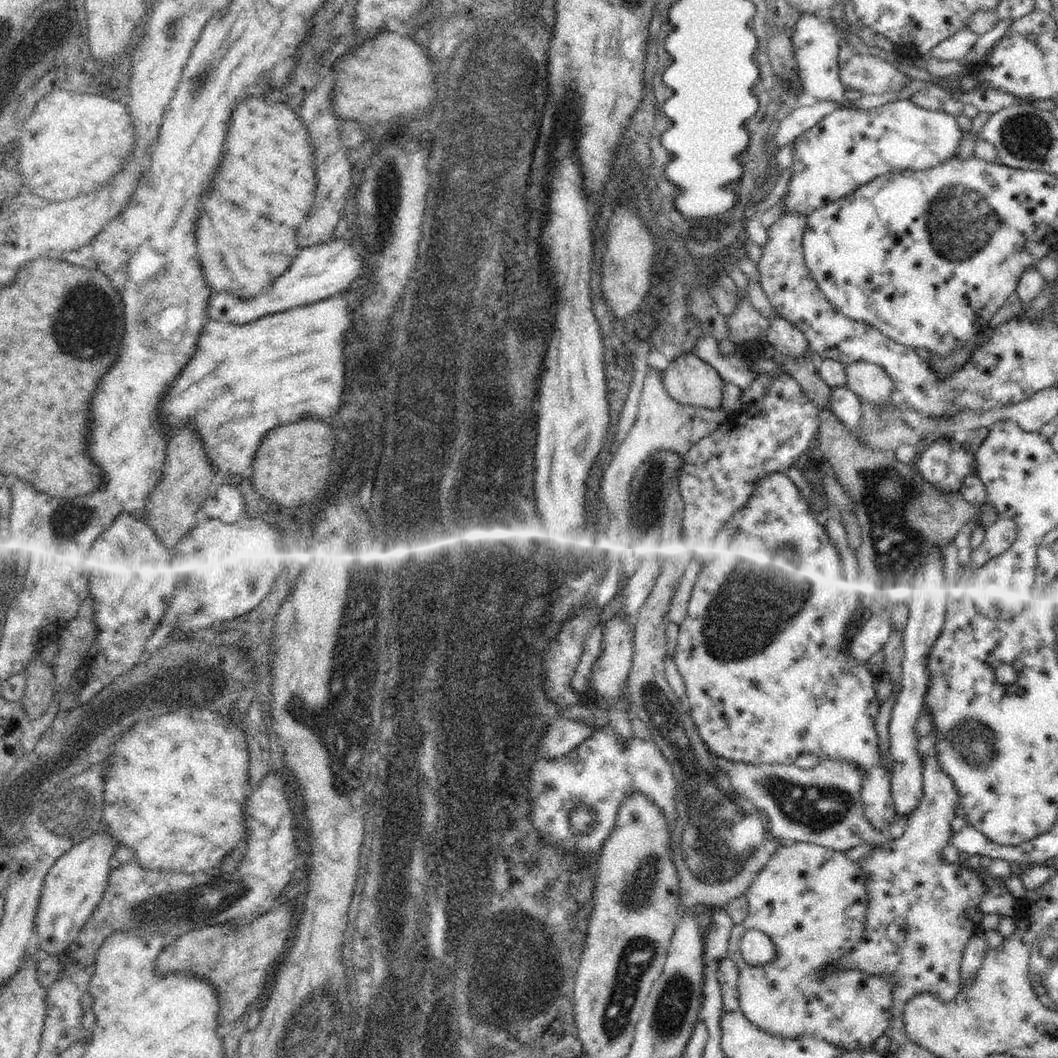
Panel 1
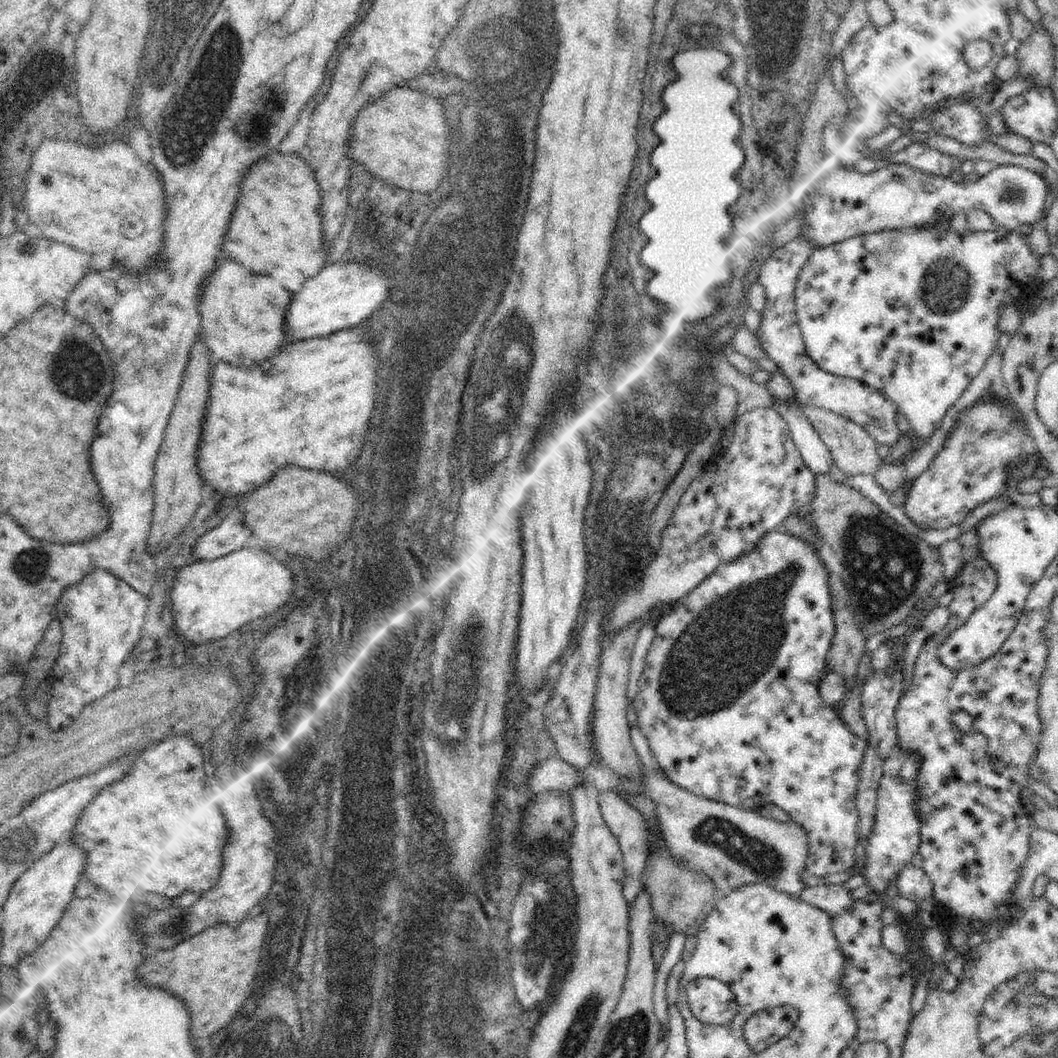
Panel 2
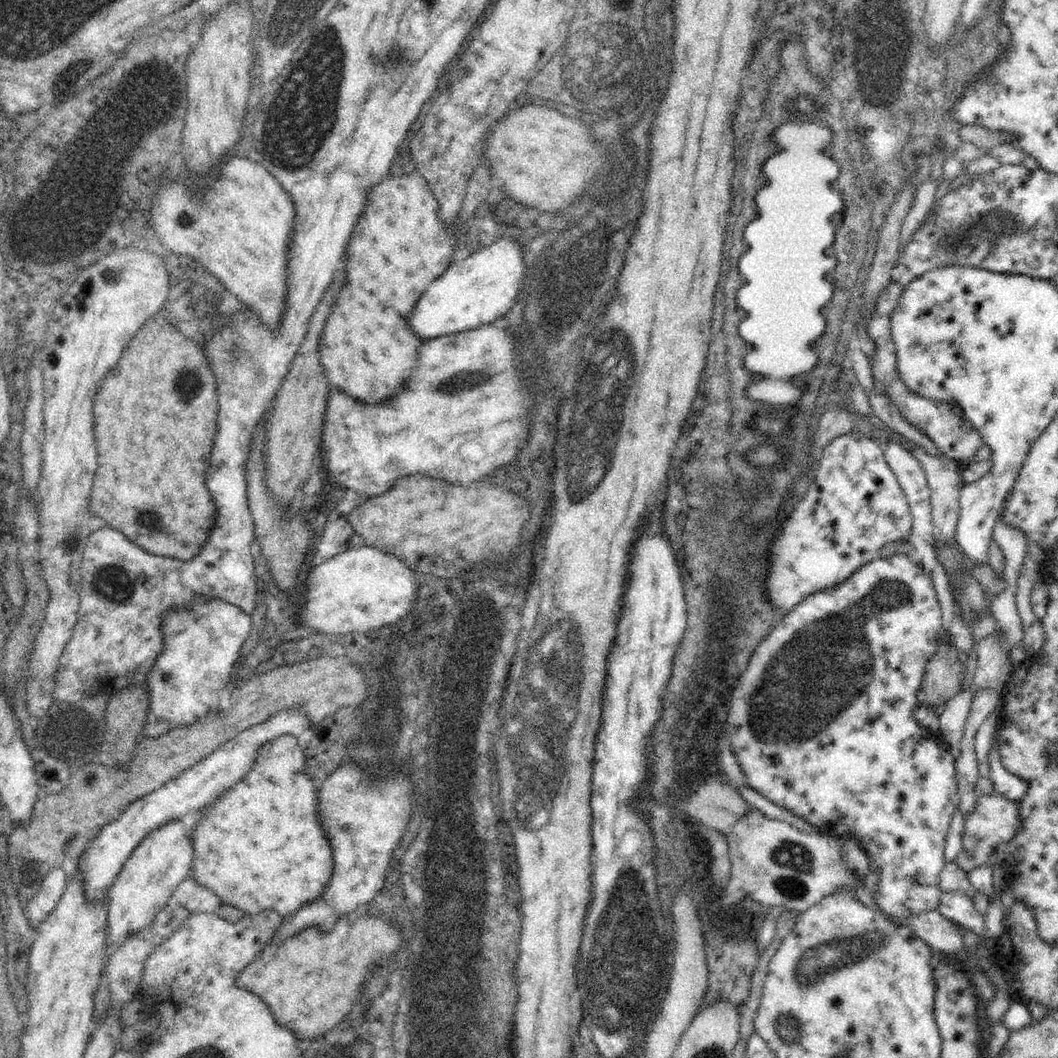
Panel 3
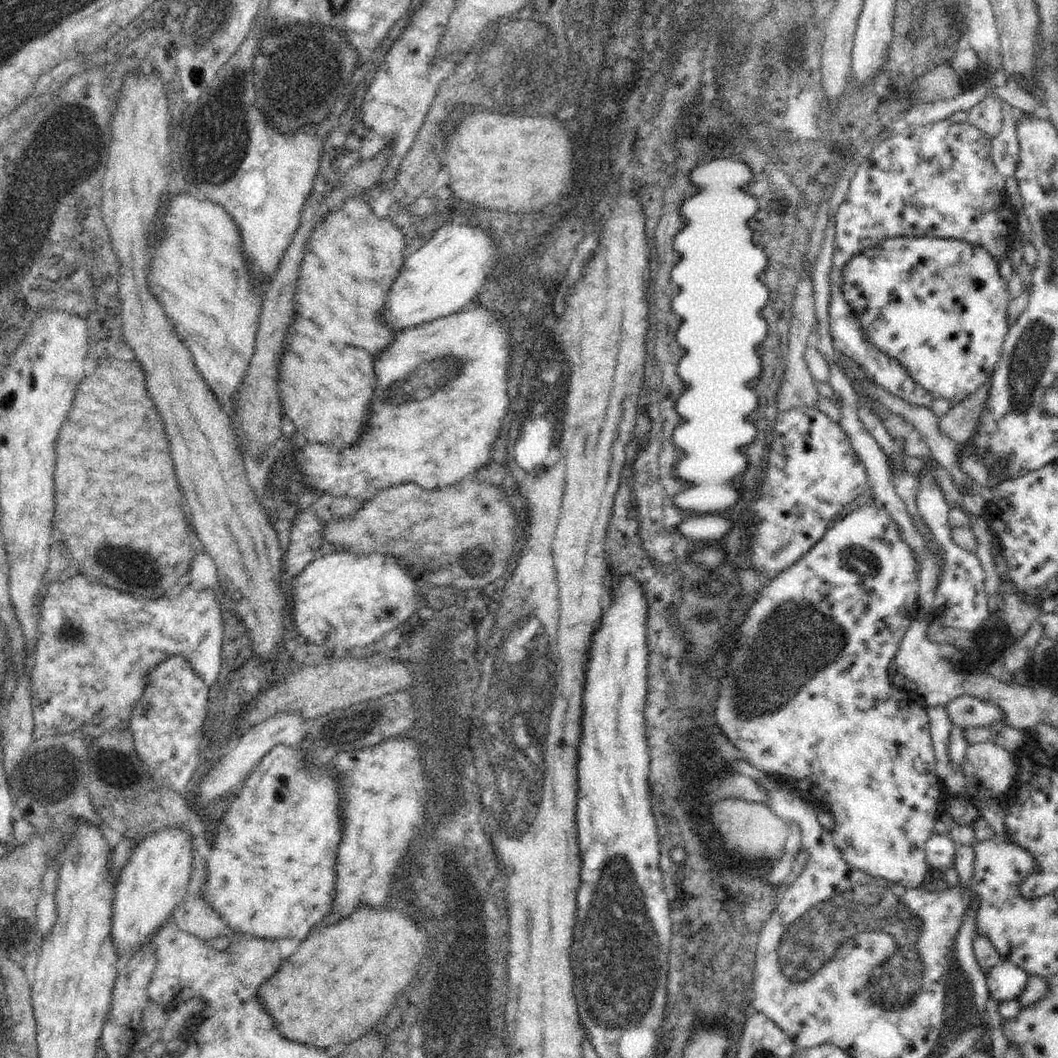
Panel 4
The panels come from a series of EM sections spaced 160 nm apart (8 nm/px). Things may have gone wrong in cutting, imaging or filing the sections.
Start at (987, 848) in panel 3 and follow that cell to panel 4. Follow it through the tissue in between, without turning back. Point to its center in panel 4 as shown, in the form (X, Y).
(989, 771)

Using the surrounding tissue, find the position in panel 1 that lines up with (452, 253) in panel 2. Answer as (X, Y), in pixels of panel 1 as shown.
(473, 202)

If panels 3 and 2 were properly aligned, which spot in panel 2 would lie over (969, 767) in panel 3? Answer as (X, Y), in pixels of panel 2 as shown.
(886, 738)

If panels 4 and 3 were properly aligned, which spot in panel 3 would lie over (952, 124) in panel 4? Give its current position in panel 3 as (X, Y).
(1034, 167)

